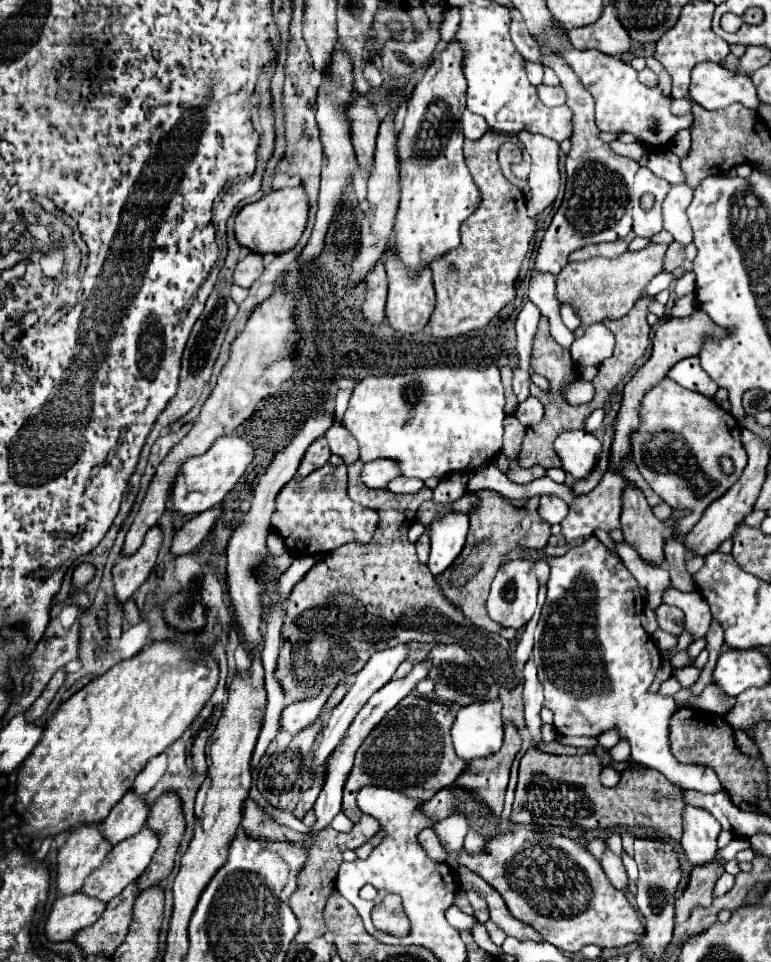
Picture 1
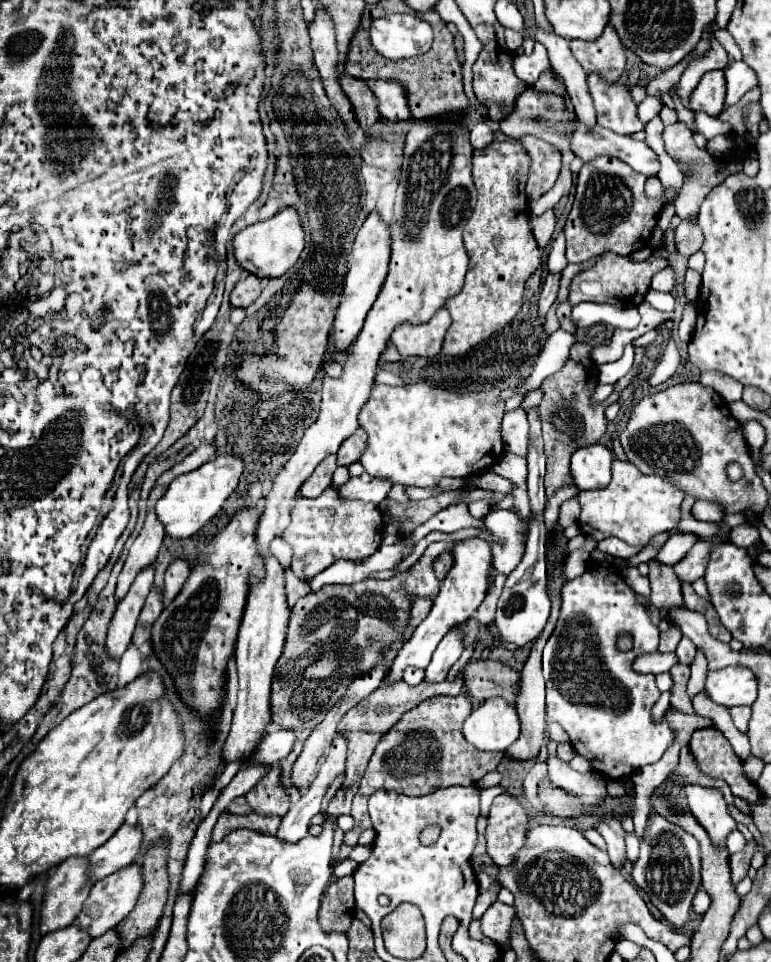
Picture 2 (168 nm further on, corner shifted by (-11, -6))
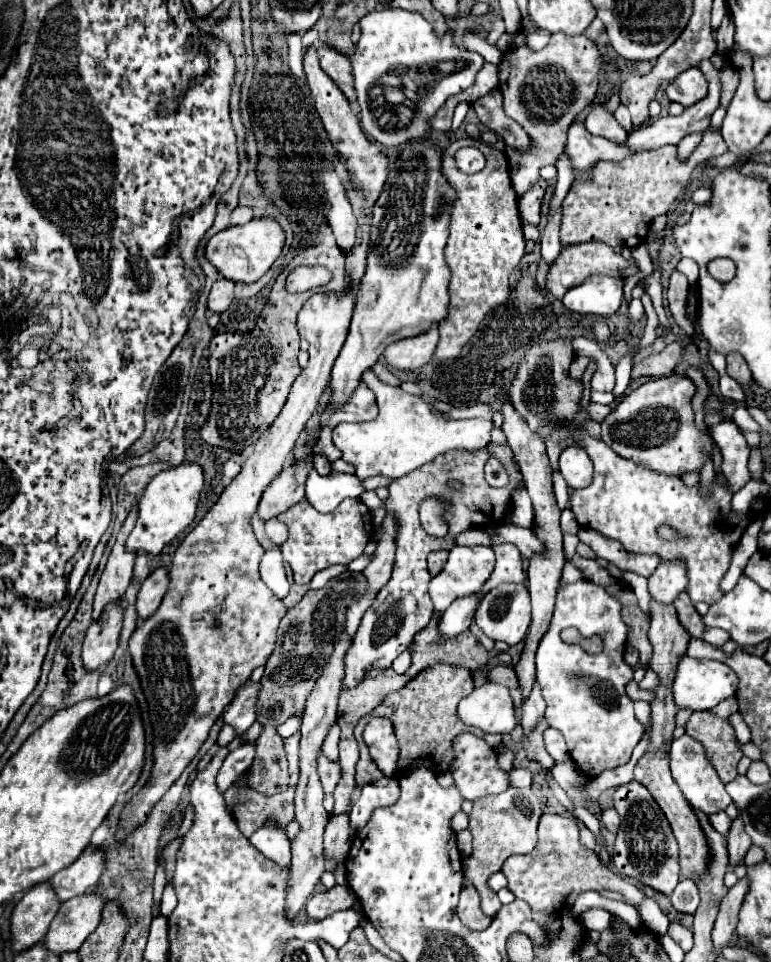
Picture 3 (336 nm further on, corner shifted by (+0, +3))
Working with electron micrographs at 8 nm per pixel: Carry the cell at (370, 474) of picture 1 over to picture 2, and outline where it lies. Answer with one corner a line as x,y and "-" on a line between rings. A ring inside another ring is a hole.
362,473
360,477
350,477
348,483
338,487
338,495
344,499
360,499
366,503
382,503
382,499
386,499
388,491
392,489
390,481
384,479
374,479
366,473

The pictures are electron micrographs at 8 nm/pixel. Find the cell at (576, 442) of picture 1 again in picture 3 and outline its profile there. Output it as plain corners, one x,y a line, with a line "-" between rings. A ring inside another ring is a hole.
569,446
561,452
559,470
569,488
585,488
593,482
593,462
581,446

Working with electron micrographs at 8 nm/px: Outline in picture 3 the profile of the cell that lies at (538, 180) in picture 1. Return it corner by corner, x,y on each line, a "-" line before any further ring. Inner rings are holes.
557,32
557,34
551,34
551,42
539,52
529,50
525,44
517,46
517,48
509,48
505,52
505,56
499,64
499,90
503,94
503,110
509,118
519,122
525,128
525,132
533,138
533,146
525,152
513,150
509,146
505,148
509,162
513,166
517,166
517,172
511,178
513,190
517,196
523,196
535,182
539,182
541,168
547,164
555,164
557,156
565,150
565,130
569,128
569,122
573,122
573,118
587,104
593,102
595,92
597,92
597,82
599,82
599,70
601,70
601,52
599,52
597,44
591,38
587,38
585,34
571,38
563,32

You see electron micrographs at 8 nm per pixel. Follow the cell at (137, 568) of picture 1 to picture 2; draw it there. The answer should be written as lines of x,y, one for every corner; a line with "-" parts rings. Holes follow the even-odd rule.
146,567
132,583
126,597
118,603
106,637
106,653
110,659
120,659
126,647
130,645
140,609
144,607
144,599
152,587
152,581
154,581
154,567

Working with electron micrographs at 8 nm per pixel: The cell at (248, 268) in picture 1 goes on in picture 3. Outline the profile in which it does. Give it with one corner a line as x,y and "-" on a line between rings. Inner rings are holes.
219,278
213,284
211,294
209,294
209,302
207,302
209,310
213,310
213,312
225,312
231,306
231,302
233,302
233,288
235,288
235,284
231,280

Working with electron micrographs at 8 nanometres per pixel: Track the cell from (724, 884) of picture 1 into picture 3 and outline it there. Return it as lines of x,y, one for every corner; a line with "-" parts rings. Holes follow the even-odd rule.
681,880
675,888
675,894
671,896
671,904
675,910
685,912
685,914
695,914
699,906
699,888
695,882

